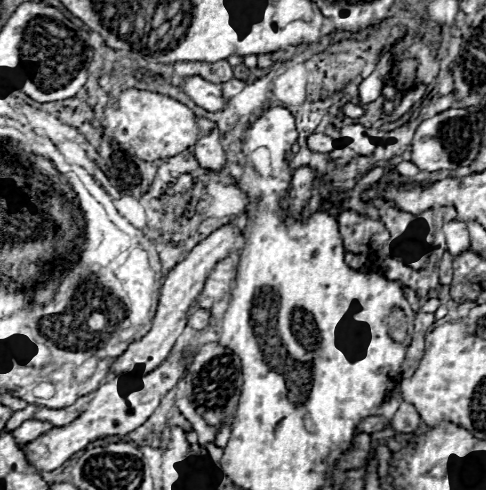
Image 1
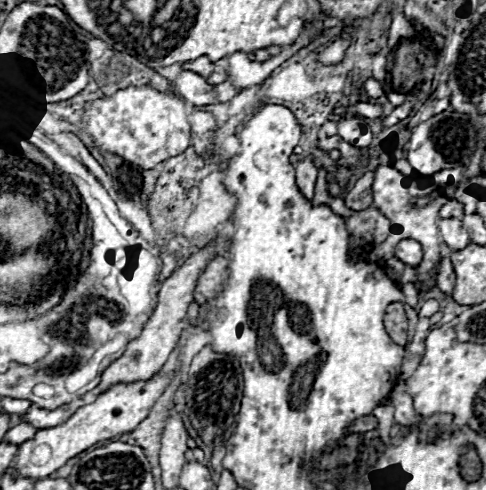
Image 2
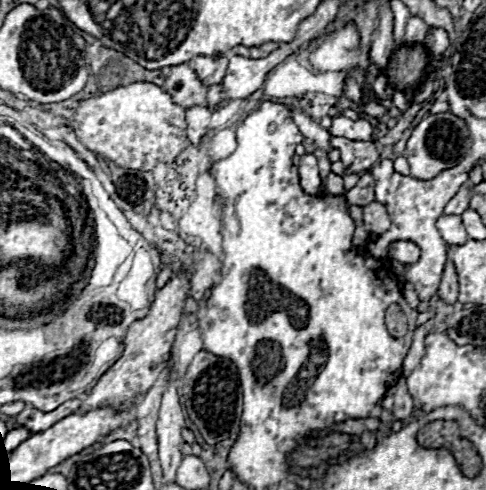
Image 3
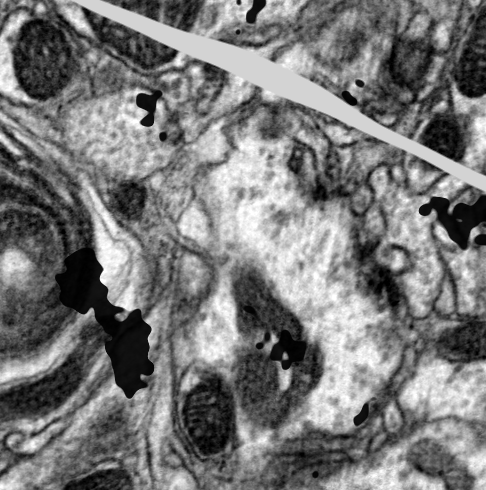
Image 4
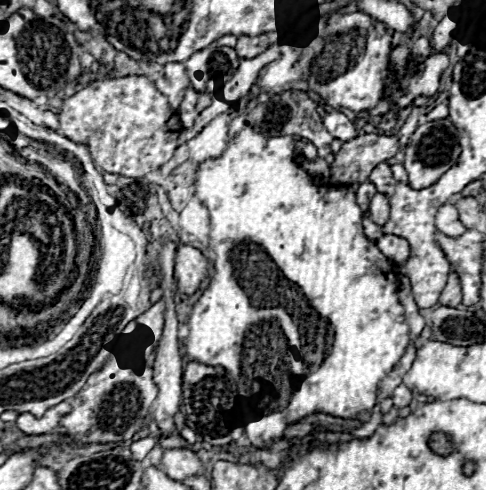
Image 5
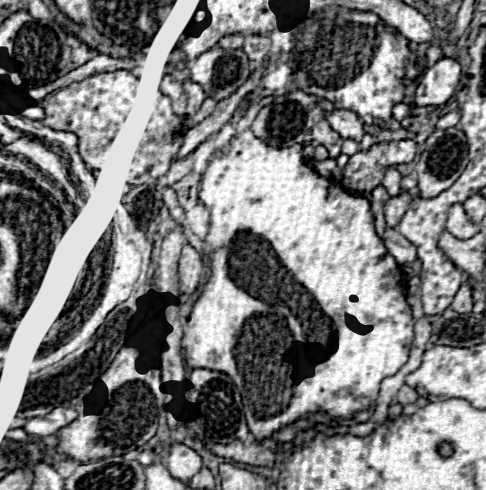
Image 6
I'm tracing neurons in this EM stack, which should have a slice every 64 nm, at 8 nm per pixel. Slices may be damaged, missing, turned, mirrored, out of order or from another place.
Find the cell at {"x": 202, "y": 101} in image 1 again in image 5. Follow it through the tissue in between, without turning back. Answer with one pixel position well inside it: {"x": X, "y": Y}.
{"x": 173, "y": 78}

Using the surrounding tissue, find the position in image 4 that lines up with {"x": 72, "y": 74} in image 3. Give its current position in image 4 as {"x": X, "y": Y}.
{"x": 69, "y": 80}

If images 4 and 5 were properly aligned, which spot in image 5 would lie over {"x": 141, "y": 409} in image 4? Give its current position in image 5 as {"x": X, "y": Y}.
{"x": 149, "y": 394}

